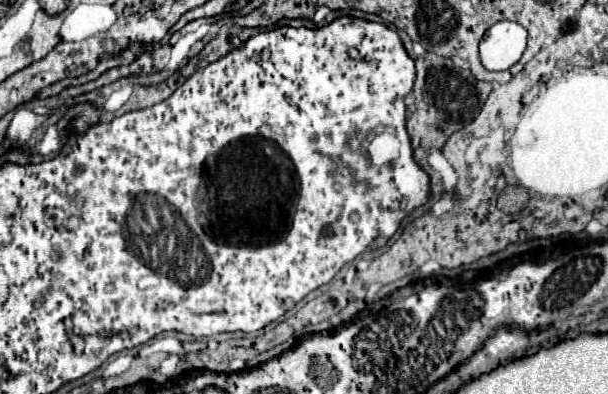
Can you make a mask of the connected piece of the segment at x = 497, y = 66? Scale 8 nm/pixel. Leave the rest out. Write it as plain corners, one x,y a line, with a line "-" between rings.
499,21
481,39
481,63
489,71
505,71
515,65
527,49
527,31
519,23

